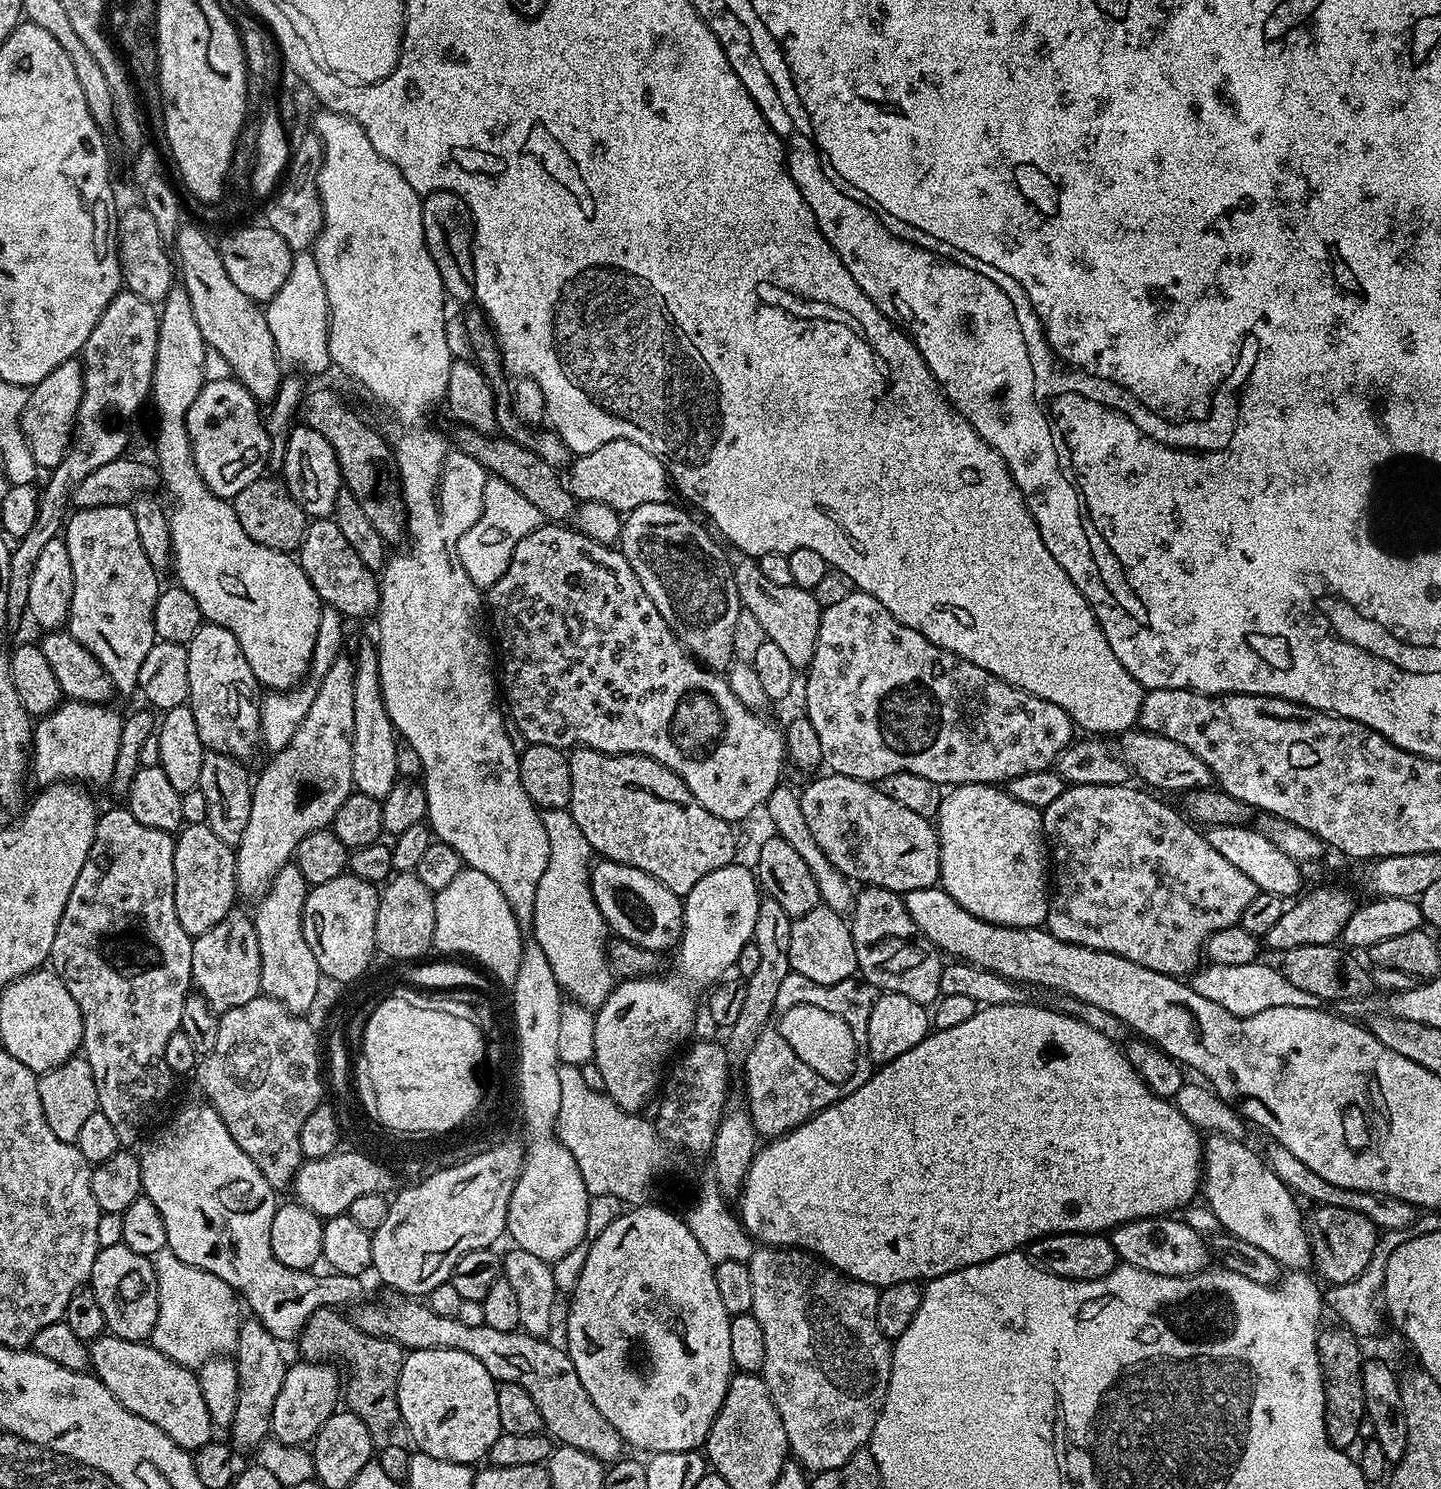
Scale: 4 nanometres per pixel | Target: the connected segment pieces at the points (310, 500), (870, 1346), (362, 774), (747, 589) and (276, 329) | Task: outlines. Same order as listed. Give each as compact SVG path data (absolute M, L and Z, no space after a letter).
M296 426L291 429L286 442L282 479L309 518L331 517L334 498L338 498L338 490L342 486L342 477L338 458L334 454L334 446L330 446L330 442L326 442L326 438L318 434L318 430L307 426Z
M757 1247L748 1260L747 1266L750 1270L750 1283L754 1286L754 1306L750 1314L754 1318L758 1318L758 1326L762 1326L762 1334L766 1338L766 1362L762 1375L770 1390L770 1398L774 1398L778 1418L782 1418L782 1426L786 1426L786 1438L791 1455L794 1457L795 1463L803 1466L809 1473L834 1470L845 1464L854 1453L861 1451L867 1445L874 1426L878 1422L878 1414L886 1402L886 1394L890 1386L893 1345L888 1337L882 1334L882 1330L878 1330L876 1311L878 1310L880 1289L875 1284L858 1282L854 1278L844 1275L843 1272L831 1268L812 1253L799 1248Z
M369 639L362 641L356 652L354 651L354 659L356 668L354 738L351 740L352 787L357 792L383 802L400 776L397 763L398 738L381 696L380 660L377 658L375 645Z
M733 551L732 572L734 586L738 586L743 611L752 615L752 620L761 628L763 639L774 642L786 654L790 666L797 670L809 667L814 658L814 646L818 642L820 625L820 603L816 601L815 591L807 592L796 584L778 586L763 576L757 557L747 556L745 552Z
M300 250L293 255L293 265L285 284L266 304L270 334L274 334L276 355L285 365L297 364L301 373L316 376L330 368L328 359L328 299L318 274L315 251Z

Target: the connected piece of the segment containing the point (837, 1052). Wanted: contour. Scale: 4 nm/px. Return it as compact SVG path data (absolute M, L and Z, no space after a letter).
M809 1004L785 1008L779 1016L778 1035L786 1038L790 1050L794 1050L794 1054L798 1054L798 1058L802 1058L802 1062L806 1062L810 1070L822 1074L822 1078L843 1085L844 1079L856 1068L856 1036L852 1033L853 1025L848 1025L841 1013Z

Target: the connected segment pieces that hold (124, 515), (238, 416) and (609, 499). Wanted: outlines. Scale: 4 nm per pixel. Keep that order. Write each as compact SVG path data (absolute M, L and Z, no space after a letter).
M104 504L101 508L81 508L67 517L62 528L62 539L70 554L70 566L74 570L74 598L70 602L70 614L66 631L73 636L106 670L112 679L113 689L120 692L136 692L140 683L142 662L146 654L157 644L154 630L154 606L162 591L158 570L146 558L131 507L122 504Z
M235 378L210 380L198 390L198 398L194 398L184 421L194 462L214 495L234 497L265 475L271 442L260 408L250 390Z
M638 442L603 444L598 450L573 459L570 464L570 491L577 501L602 502L616 512L627 514L650 502L669 503L674 488L664 463Z

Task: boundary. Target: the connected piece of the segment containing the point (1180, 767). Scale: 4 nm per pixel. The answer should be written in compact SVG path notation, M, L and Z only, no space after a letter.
M1129 730L1119 733L1120 748L1118 754L1128 766L1128 771L1133 777L1136 776L1149 789L1164 792L1180 792L1187 794L1196 791L1198 788L1211 788L1214 784L1214 777L1210 766L1198 758L1198 754L1190 754L1182 742L1174 742L1165 736L1159 736L1153 732L1143 730Z

